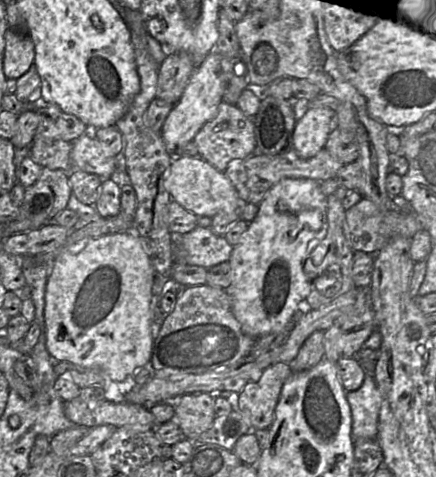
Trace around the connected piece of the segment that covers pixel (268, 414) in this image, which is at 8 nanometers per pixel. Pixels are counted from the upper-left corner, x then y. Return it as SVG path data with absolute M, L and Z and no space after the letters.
M273 363L263 370L257 381L249 382L238 393L239 412L249 427L270 427L282 386L291 374L289 364Z

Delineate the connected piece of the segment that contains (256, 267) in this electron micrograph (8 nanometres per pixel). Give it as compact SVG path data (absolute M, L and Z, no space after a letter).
M282 179L271 187L258 205L256 217L233 246L228 260L231 284L225 289L242 331L255 339L288 329L298 304L311 292L312 281L305 272L305 262L328 231L328 202L319 181Z

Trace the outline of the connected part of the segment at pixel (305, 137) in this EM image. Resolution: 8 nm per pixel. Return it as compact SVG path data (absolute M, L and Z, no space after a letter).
M307 108L303 116L295 122L293 149L302 159L314 157L325 148L330 132L337 127L333 110Z

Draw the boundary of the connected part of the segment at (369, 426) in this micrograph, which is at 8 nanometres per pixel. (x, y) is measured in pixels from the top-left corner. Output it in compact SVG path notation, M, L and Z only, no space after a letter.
M365 374L362 385L355 391L346 391L352 418L352 436L374 439L378 434L378 418L382 397L375 375Z

